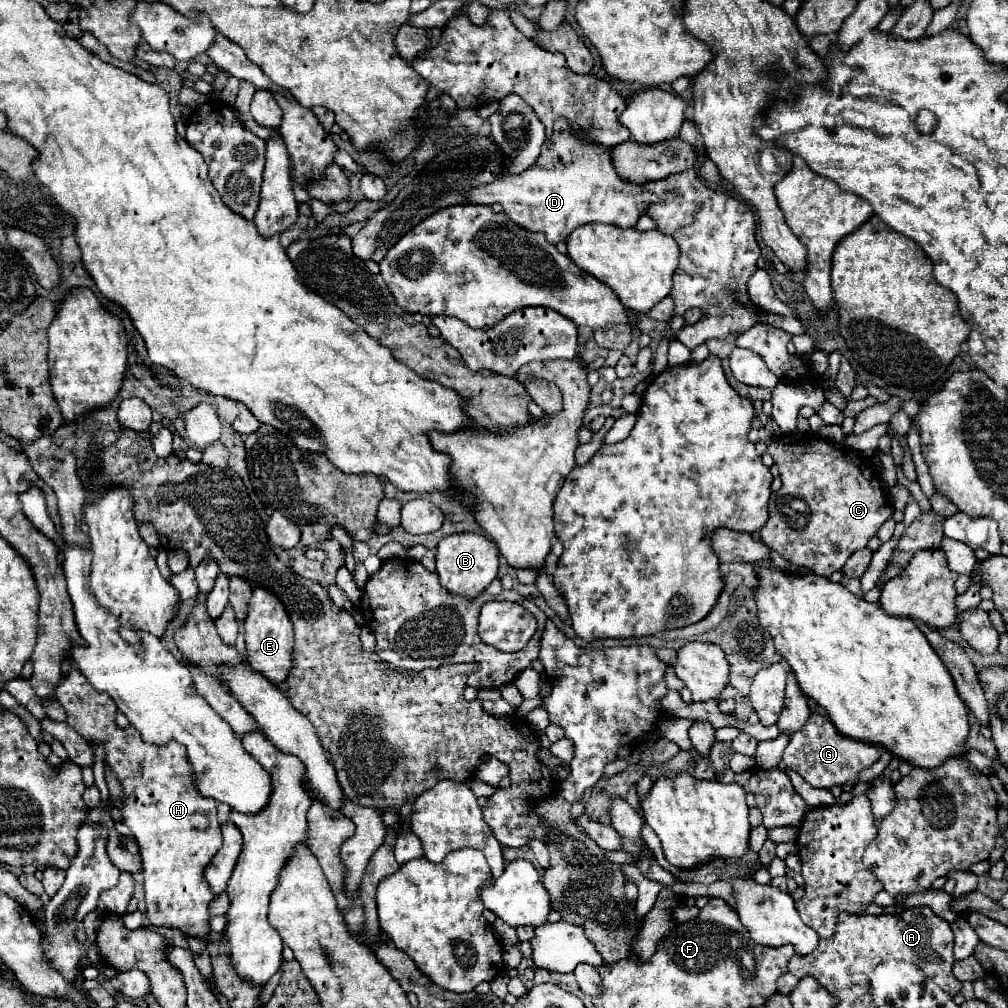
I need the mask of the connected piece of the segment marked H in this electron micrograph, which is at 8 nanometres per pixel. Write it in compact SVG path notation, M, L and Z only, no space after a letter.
M62 659L62 679L56 685L56 699L66 711L66 723L76 729L90 745L92 749L102 747L104 749L104 761L108 769L118 777L122 785L122 823L130 827L134 839L140 847L142 857L142 875L144 875L144 889L146 889L146 915L152 925L168 925L178 927L186 935L196 935L204 939L210 933L208 925L208 903L214 899L214 893L210 891L208 883L202 881L202 873L210 859L216 855L216 851L222 845L222 833L220 823L216 819L216 801L210 797L200 795L194 773L190 767L190 761L186 759L186 747L180 743L166 743L166 745L154 745L144 743L142 735L134 727L120 729L116 725L116 709L110 709L112 699L108 695L102 695L90 687L86 677L72 665L72 659Z

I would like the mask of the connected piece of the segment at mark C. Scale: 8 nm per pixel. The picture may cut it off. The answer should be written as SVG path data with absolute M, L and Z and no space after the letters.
M812 433L778 435L768 445L768 453L780 469L782 487L770 497L770 517L760 529L760 539L784 559L788 559L792 565L828 577L830 573L840 571L856 549L866 547L868 539L878 533L884 521L892 519L894 509L890 503L890 495L880 479L880 473L862 455L850 453L848 449L840 449Z

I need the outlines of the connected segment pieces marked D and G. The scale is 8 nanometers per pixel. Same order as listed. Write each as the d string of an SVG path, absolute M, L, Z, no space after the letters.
M558 119L554 123L554 139L544 141L534 167L520 175L510 175L510 179L504 175L488 185L472 187L470 201L476 205L500 203L514 223L528 231L544 233L550 243L560 243L584 223L634 227L646 205L656 201L656 197L642 185L622 183L612 167L610 149L576 141L568 133L566 121Z
M810 715L806 725L792 735L788 747L784 749L786 767L796 771L810 785L824 787L824 789L830 789L832 785L846 785L846 783L854 785L858 781L860 771L872 767L878 759L880 759L880 751L876 745L840 735L836 727L820 715Z

